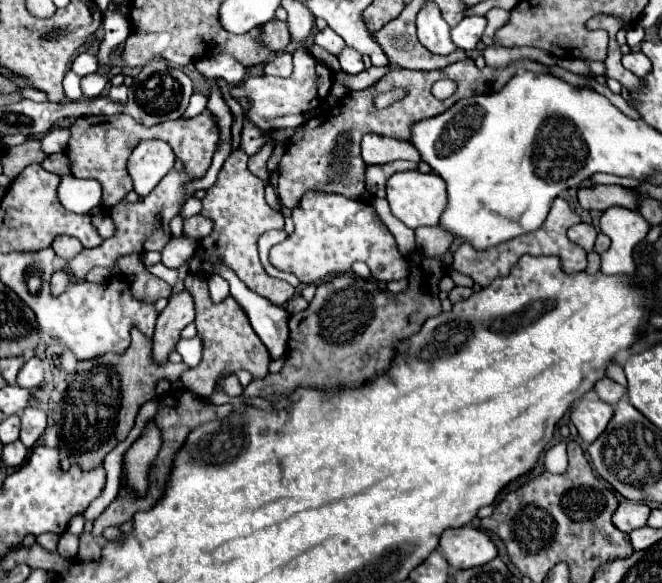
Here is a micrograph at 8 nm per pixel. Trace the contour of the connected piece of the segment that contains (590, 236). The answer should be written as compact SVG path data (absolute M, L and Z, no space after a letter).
M584 222L574 224L574 226L568 230L568 238L570 238L570 242L578 244L580 248L584 248L586 254L592 252L592 246L594 246L596 234L598 234L596 228L594 228L592 224L584 224Z

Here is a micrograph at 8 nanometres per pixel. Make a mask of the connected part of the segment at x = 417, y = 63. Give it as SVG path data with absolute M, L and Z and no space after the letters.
M408 4L402 10L398 20L392 20L378 32L374 32L374 40L378 40L380 48L388 56L392 66L414 68L414 70L438 70L452 62L466 60L468 52L456 50L452 54L440 56L428 52L416 38L416 12L420 8L416 4Z

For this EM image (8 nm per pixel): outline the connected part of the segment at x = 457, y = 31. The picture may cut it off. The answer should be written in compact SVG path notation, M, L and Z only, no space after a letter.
M466 16L458 26L452 28L452 40L458 48L474 50L484 34L484 28L486 28L484 16Z

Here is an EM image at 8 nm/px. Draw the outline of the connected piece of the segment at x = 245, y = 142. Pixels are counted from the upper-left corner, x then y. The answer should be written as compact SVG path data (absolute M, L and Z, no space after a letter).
M244 124L244 130L242 130L242 136L240 136L240 150L246 152L248 156L256 154L256 150L270 140L270 134L266 132L260 132L258 128L248 128L248 124Z

